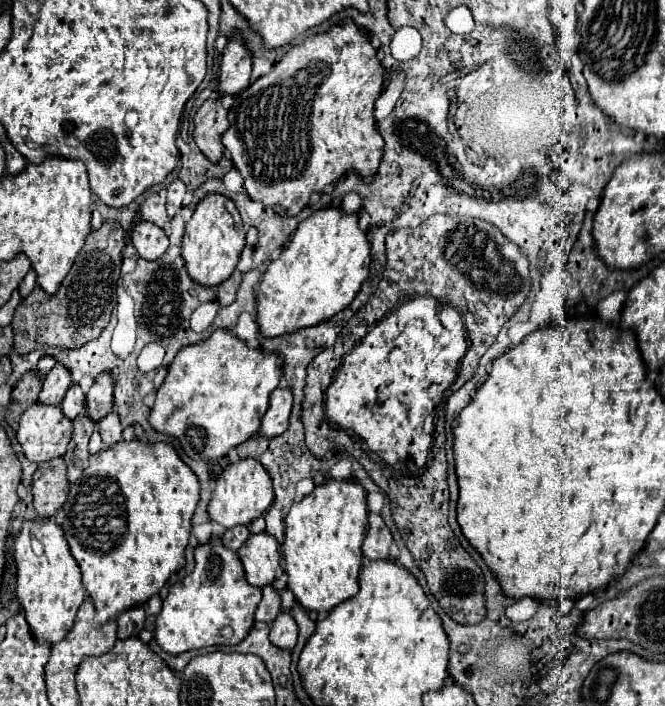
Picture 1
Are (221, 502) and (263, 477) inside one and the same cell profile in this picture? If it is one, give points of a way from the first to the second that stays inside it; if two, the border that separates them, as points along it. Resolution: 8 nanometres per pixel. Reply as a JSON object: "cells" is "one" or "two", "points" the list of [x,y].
{"cells":"one","points":[[232,498]]}

